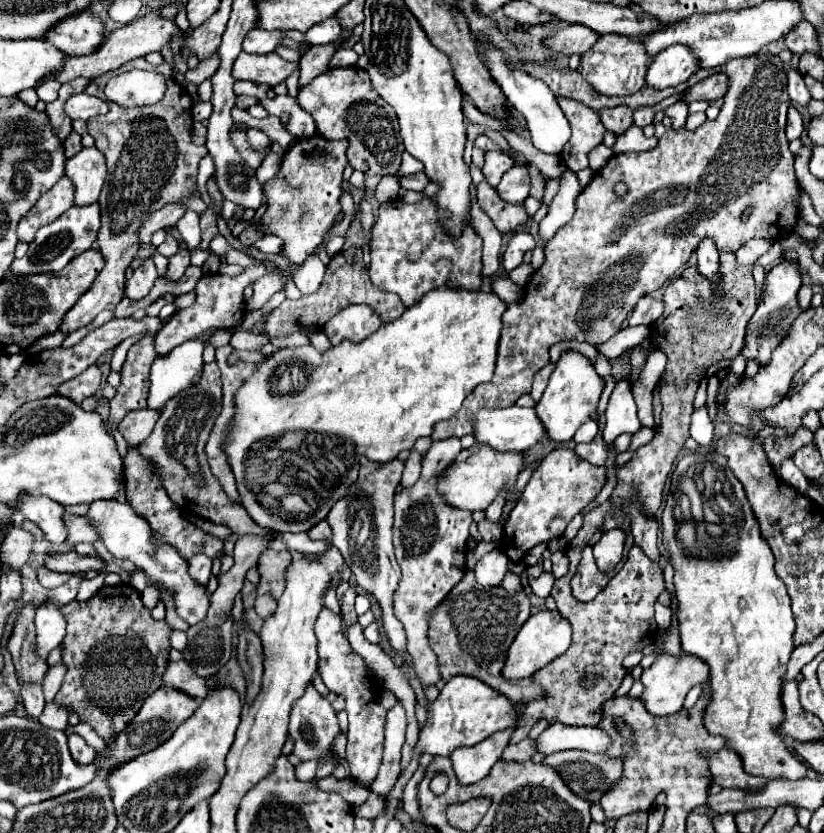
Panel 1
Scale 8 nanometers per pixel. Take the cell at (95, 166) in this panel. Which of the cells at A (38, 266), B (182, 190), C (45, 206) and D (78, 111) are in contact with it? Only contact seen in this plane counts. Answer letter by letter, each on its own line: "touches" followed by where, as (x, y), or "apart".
A: touches (85, 205)
B: touches (106, 170)
C: touches (73, 188)
D: apart

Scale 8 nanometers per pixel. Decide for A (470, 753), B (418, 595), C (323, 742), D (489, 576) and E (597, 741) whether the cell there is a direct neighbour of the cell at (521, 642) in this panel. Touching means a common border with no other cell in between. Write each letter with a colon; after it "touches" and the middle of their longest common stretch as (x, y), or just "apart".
A: apart
B: apart
C: apart
D: apart
E: apart

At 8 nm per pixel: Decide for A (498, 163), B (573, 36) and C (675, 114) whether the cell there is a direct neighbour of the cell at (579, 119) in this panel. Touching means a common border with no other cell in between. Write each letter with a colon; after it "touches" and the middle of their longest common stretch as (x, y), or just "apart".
A: apart
B: apart
C: apart

